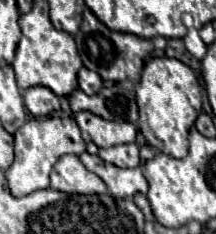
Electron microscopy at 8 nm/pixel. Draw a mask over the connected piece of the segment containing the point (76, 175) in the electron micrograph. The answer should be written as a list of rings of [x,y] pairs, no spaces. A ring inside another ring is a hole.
[[[67,154],[57,160],[51,172],[51,188],[61,190],[67,194],[105,194],[107,186],[105,182],[89,172],[79,156]]]

